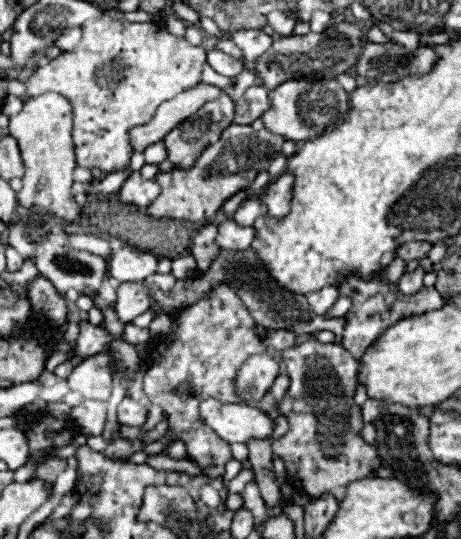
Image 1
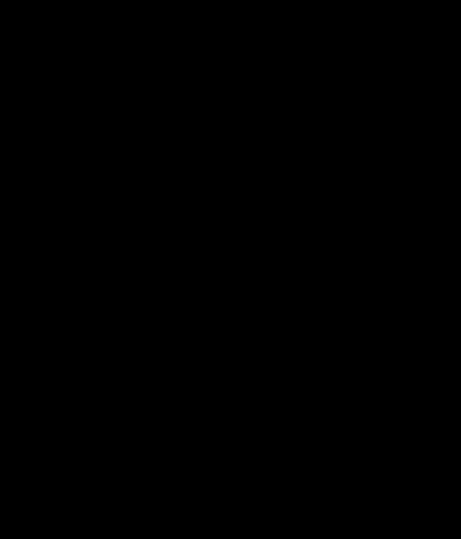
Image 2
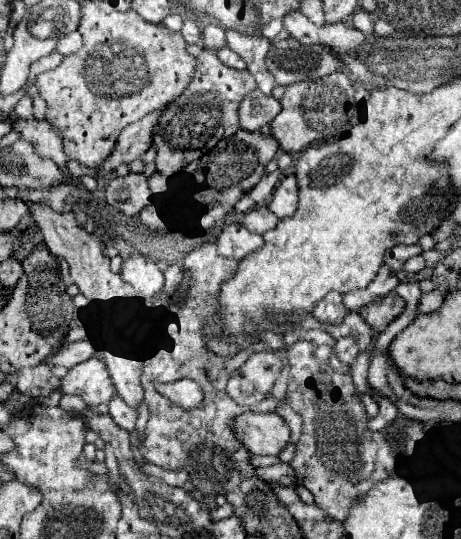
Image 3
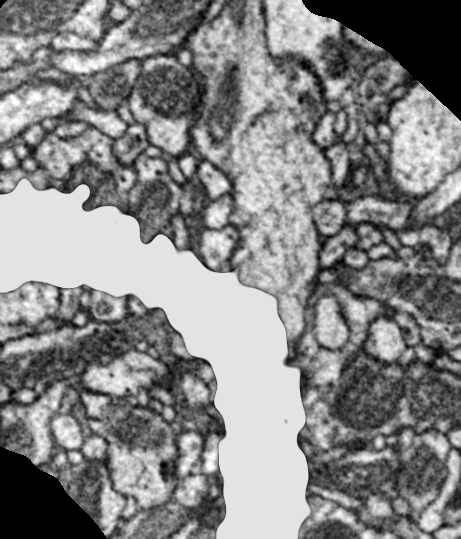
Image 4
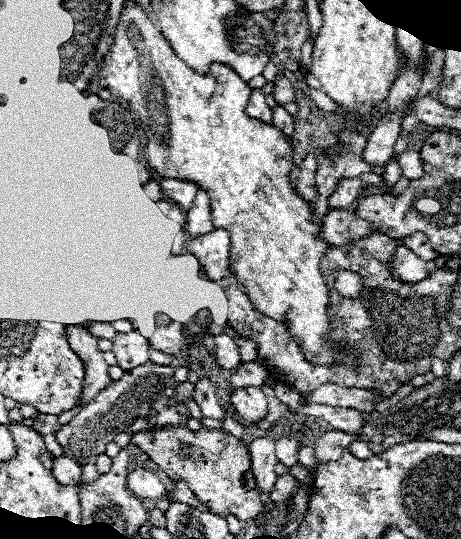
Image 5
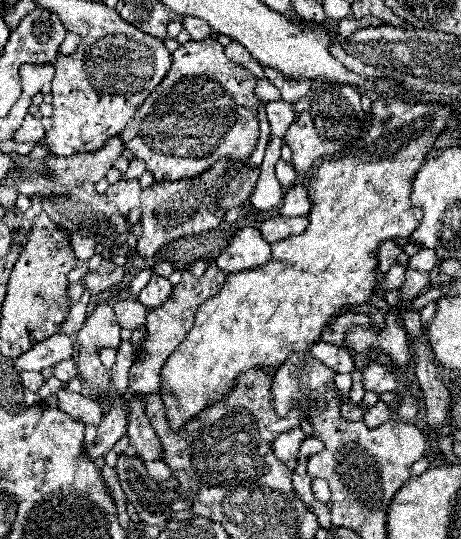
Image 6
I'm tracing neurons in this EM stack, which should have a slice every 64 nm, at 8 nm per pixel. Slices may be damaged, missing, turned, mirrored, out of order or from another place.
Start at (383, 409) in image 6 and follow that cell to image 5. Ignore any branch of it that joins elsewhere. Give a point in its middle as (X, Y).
(410, 161)

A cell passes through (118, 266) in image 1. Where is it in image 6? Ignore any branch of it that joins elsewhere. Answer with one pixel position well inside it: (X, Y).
(160, 289)

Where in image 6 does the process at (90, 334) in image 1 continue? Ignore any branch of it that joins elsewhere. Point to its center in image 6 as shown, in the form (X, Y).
(59, 348)

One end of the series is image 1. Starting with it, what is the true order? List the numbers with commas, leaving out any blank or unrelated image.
1, 3, 4, 5, 6

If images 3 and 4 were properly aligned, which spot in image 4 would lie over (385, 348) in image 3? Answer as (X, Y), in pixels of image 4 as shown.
(390, 201)

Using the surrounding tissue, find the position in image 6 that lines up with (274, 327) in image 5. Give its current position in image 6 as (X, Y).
(187, 327)

